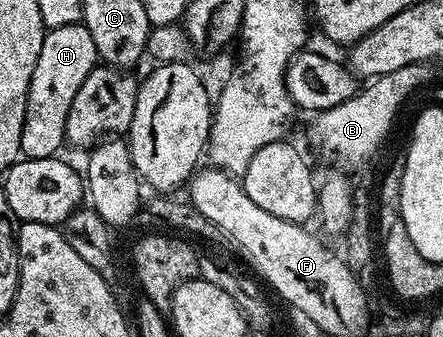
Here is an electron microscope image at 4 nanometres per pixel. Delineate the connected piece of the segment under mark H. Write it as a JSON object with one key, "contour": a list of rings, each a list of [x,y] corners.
{"contour":[[[70,24],[50,29],[41,42],[41,54],[37,58],[37,66],[33,66],[33,78],[29,82],[29,98],[25,106],[25,126],[21,130],[21,153],[28,160],[55,156],[59,147],[65,144],[65,122],[69,118],[69,106],[73,106],[73,98],[77,90],[81,90],[81,82],[100,63],[97,46],[93,42],[93,34],[82,24]]]}

